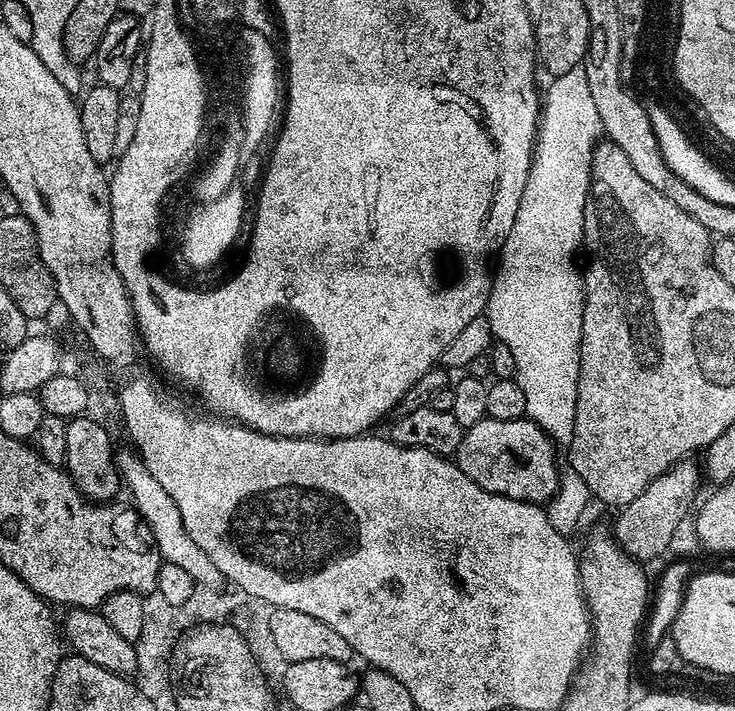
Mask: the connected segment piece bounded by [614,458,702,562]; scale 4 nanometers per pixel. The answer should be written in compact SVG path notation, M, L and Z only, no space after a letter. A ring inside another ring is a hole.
M685 458L680 460L670 470L662 473L634 502L623 505L616 516L616 528L614 535L617 544L627 556L637 562L652 560L660 556L672 544L676 536L676 530L684 520L696 491L700 488L700 476L702 480L702 468L695 459Z

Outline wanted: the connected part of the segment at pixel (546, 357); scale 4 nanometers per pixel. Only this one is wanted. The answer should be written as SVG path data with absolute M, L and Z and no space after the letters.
M581 66L570 70L566 74L555 77L552 83L547 85L546 88L546 101L542 106L542 121L538 128L538 141L534 149L535 156L532 170L528 174L528 185L524 191L524 197L520 203L520 209L516 215L514 226L510 230L508 239L504 241L498 253L500 269L498 267L495 269L492 293L488 295L488 306L486 309L488 324L493 337L495 337L499 343L508 347L510 354L514 356L514 366L516 367L514 379L518 386L522 386L522 394L526 398L524 416L534 421L549 438L555 438L555 436L571 437L572 419L576 413L578 370L580 369L580 339L582 338L582 314L584 313L584 281L582 279L581 269L579 267L576 269L576 252L578 256L584 239L584 207L588 201L588 184L592 181L592 155L601 136L602 125L598 118L598 109L594 107L594 97L590 94L587 67Z

